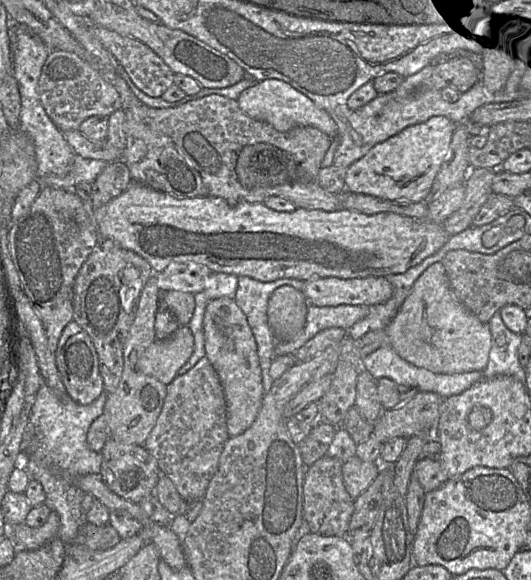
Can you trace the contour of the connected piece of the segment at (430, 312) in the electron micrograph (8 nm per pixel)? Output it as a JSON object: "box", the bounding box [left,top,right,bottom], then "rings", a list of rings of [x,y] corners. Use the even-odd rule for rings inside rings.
{"box":[345,262,491,374],"rings":[[[441,262],[430,265],[415,281],[395,318],[381,330],[368,332],[356,341],[345,339],[345,357],[361,364],[375,350],[391,346],[404,360],[438,374],[484,372],[491,349],[489,323],[481,322],[453,293]]]}

